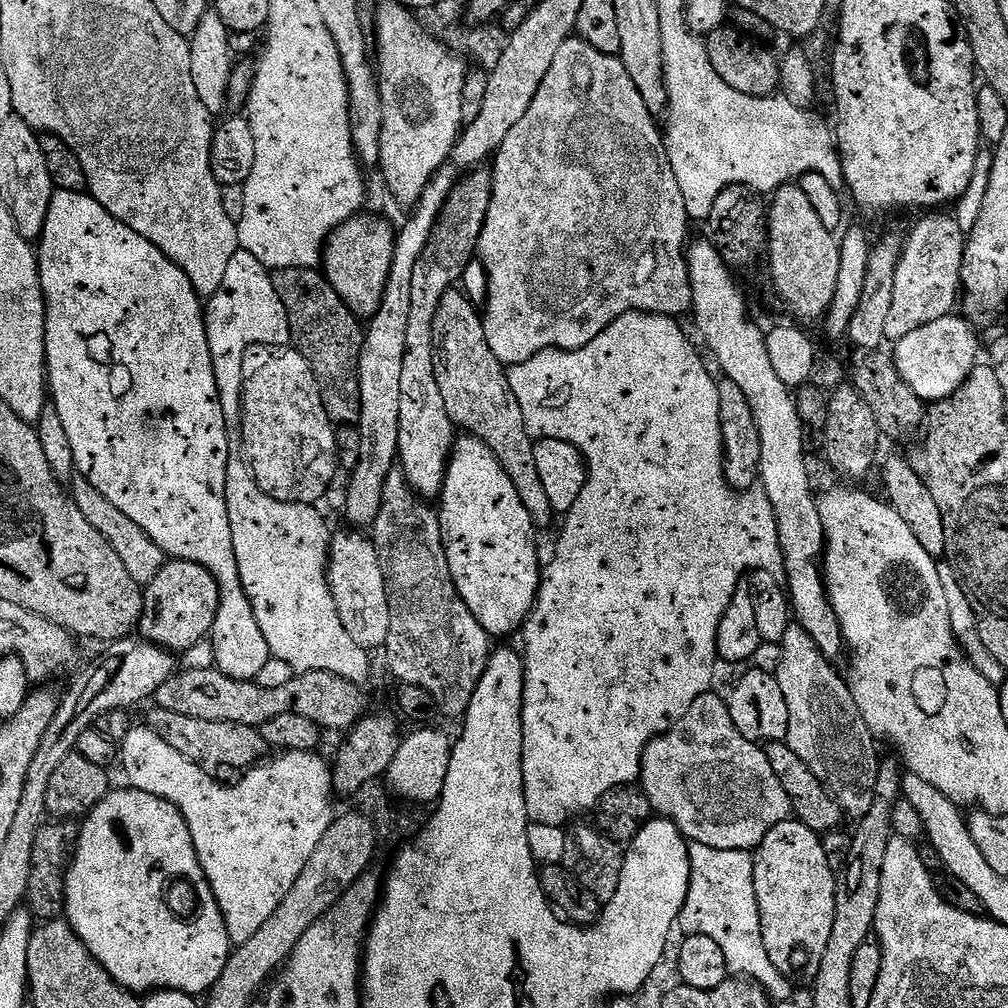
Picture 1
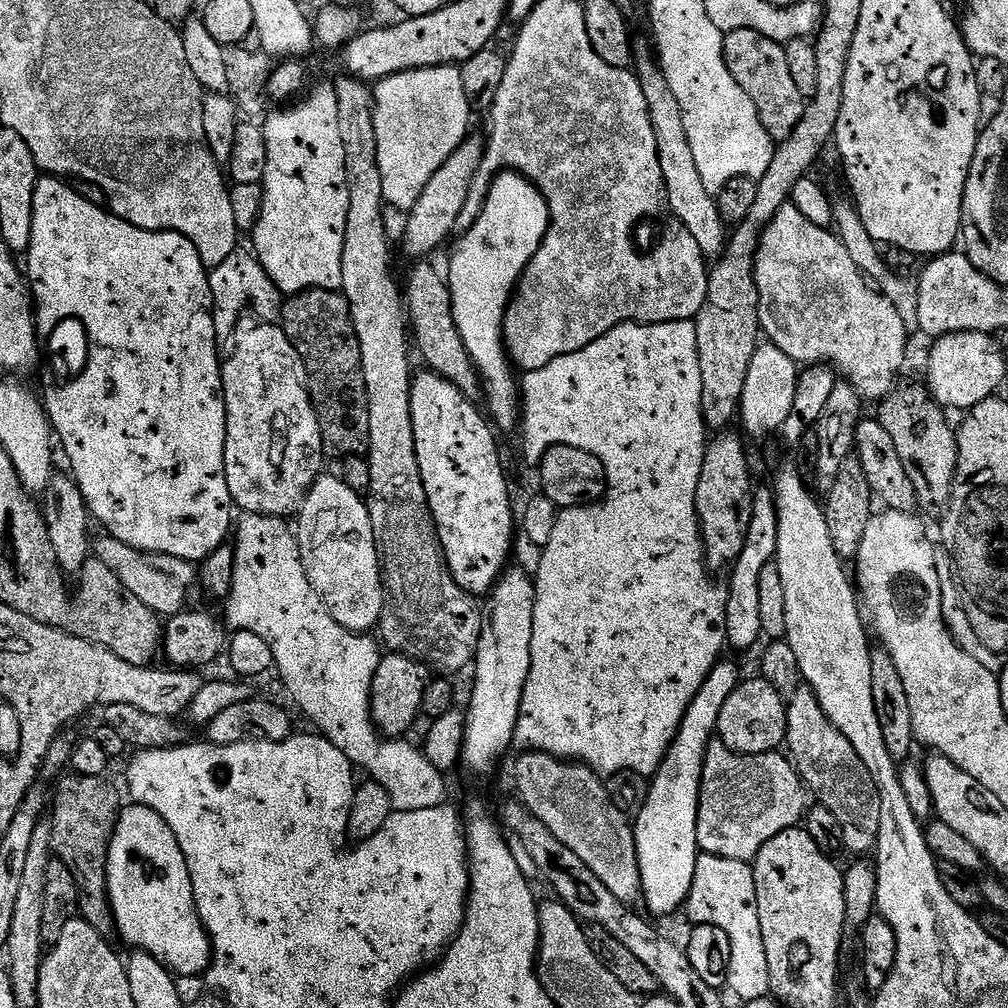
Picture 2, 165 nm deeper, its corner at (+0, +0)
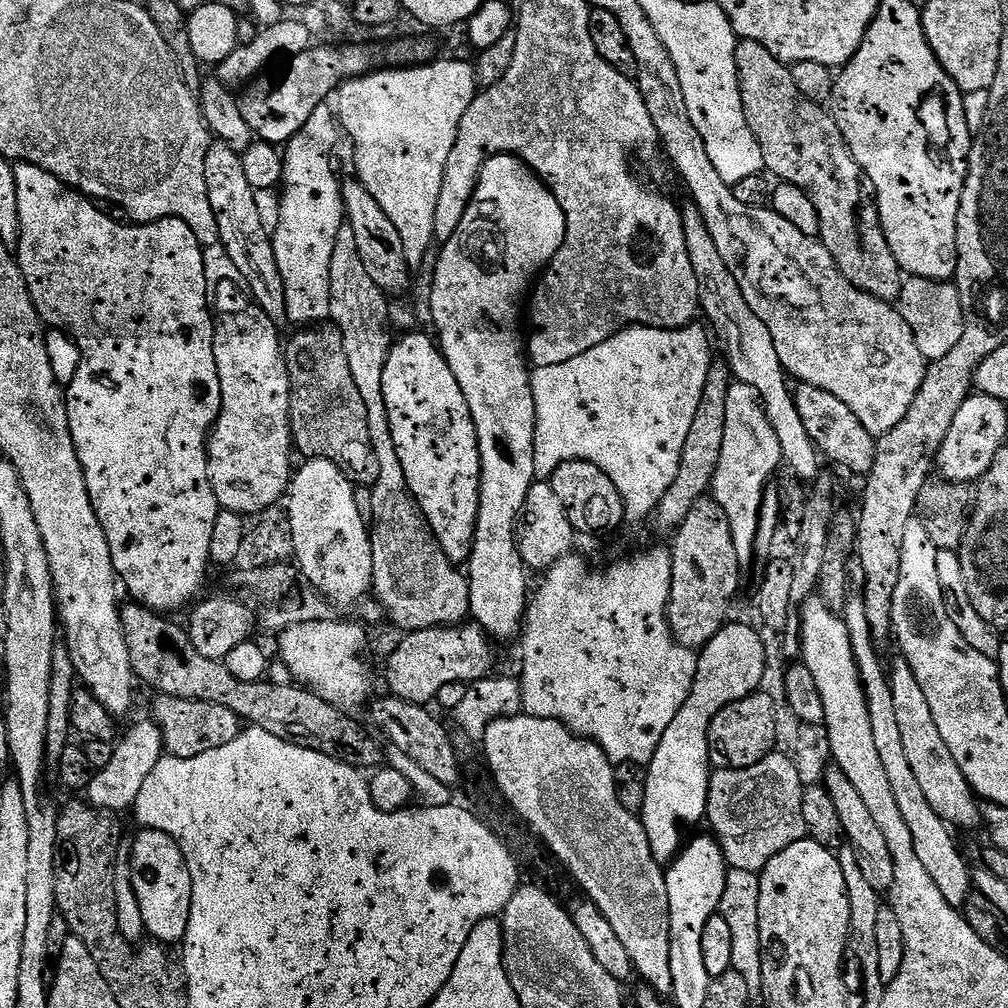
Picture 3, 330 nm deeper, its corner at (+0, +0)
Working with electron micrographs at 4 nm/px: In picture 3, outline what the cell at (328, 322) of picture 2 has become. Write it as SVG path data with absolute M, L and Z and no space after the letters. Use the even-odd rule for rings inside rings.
M321 322L311 326L301 327L296 330L292 336L292 341L287 341L286 355L288 358L288 373L290 374L290 382L292 383L292 397L290 398L290 422L292 423L292 443L297 453L301 452L301 457L315 458L318 460L329 460L334 462L344 471L344 475L349 477L353 485L371 486L378 482L378 454L374 450L374 442L370 438L370 422L366 414L366 402L362 402L362 394L358 394L358 386L354 386L354 374L350 374L350 362L346 362L346 350L344 349L344 339L340 333L340 329L332 322Z

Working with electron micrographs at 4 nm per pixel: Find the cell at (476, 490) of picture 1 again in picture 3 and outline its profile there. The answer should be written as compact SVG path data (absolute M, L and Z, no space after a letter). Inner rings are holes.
M413 330L401 335L399 339L393 343L392 349L388 352L386 370L382 370L382 392L386 398L386 414L390 418L390 434L394 438L394 446L398 450L398 462L402 462L402 470L406 474L406 482L410 486L410 490L414 494L418 506L424 511L424 517L427 518L428 525L432 528L432 533L436 535L436 541L442 546L446 558L450 558L452 564L460 566L472 555L472 543L474 542L476 523L478 522L478 504L480 502L480 447L478 446L478 438L476 437L476 427L472 421L470 406L458 386L458 378L454 378L454 374L446 362L444 353L440 350L439 343L433 337L431 340L430 337L423 336L420 330Z

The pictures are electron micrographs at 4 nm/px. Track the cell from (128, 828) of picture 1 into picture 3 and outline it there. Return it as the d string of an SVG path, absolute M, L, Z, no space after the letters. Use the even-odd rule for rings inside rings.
M140 828L130 841L132 850L132 885L138 894L138 906L142 906L144 931L153 941L165 946L179 945L190 922L192 879L186 866L186 858L174 838L162 830Z

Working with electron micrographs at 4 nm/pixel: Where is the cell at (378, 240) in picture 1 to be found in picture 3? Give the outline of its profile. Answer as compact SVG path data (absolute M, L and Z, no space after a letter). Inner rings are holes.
M358 178L351 179L345 179L341 183L340 193L344 199L346 222L354 230L358 254L362 254L366 274L370 274L370 278L374 278L374 286L378 286L386 294L404 292L408 288L410 269L406 262L406 250L402 250L402 237L398 234L394 222L386 218L386 210L378 206L374 194L370 194L370 190L366 190L366 186Z

